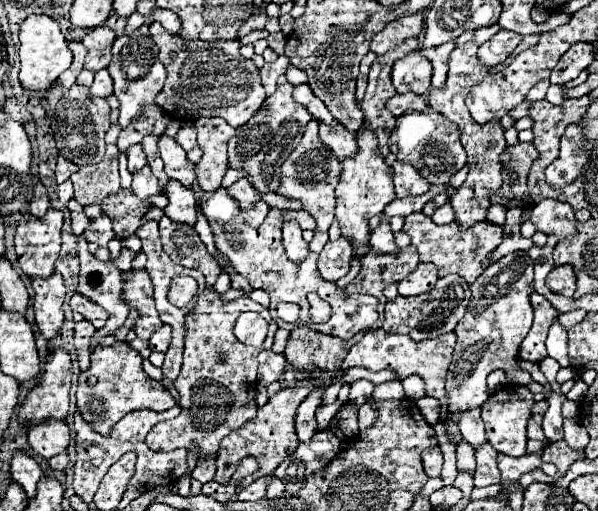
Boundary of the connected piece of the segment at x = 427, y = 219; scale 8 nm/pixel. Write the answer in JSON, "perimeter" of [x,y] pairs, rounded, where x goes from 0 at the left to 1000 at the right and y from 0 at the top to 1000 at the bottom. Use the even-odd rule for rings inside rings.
{"perimeter":[[[707,415],[684,419],[677,427],[674,454],[687,466],[687,477],[694,477],[704,513],[727,517],[734,524],[734,536],[741,536],[741,540],[747,540],[747,536],[768,536],[784,556],[791,556],[794,544],[814,524],[814,517],[818,517],[818,493],[828,489],[828,481],[834,481],[838,462],[841,462],[841,454],[838,454],[838,446],[831,438],[798,434],[784,450],[768,454],[761,434],[734,442],[734,438],[727,438],[721,431],[721,423],[714,423]]]}

